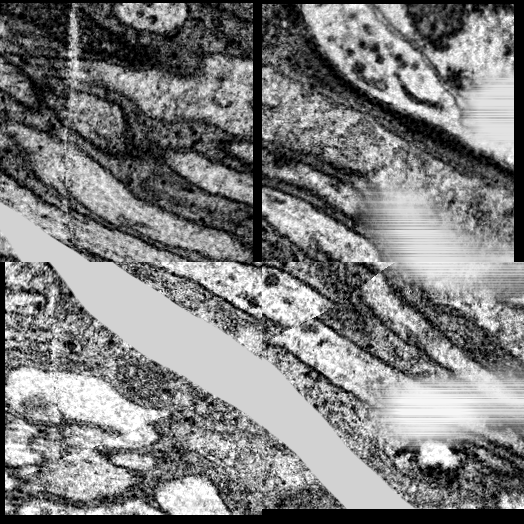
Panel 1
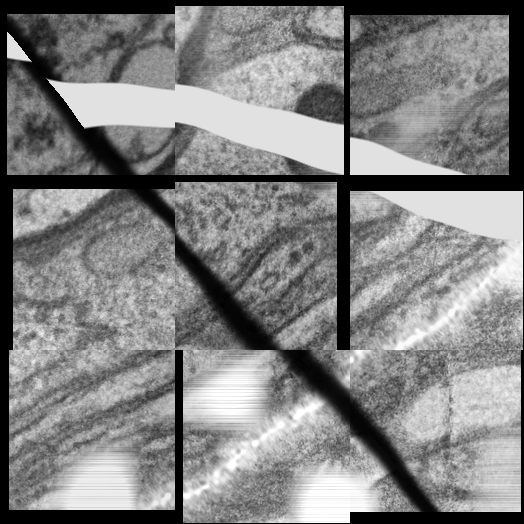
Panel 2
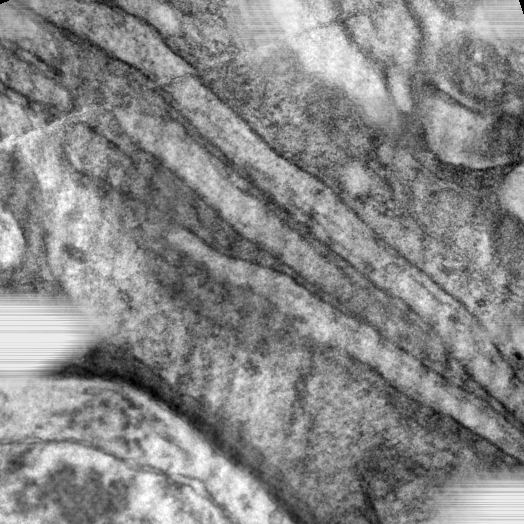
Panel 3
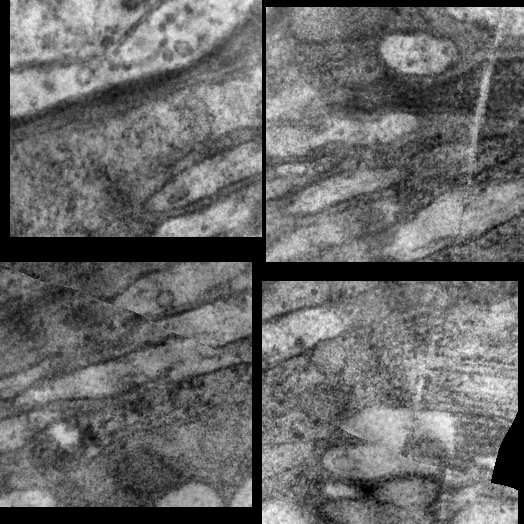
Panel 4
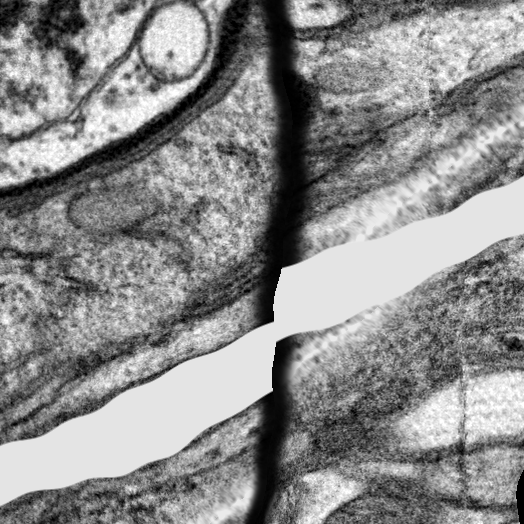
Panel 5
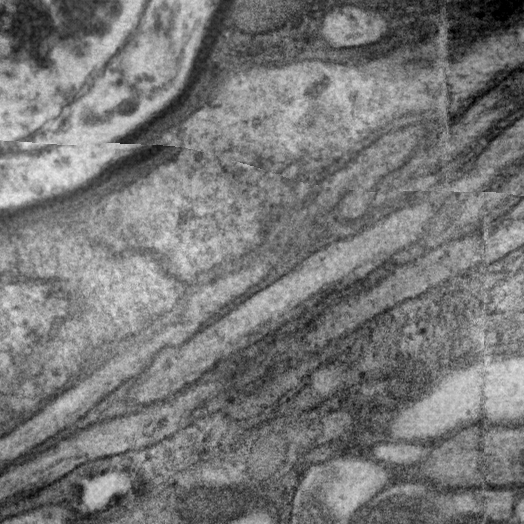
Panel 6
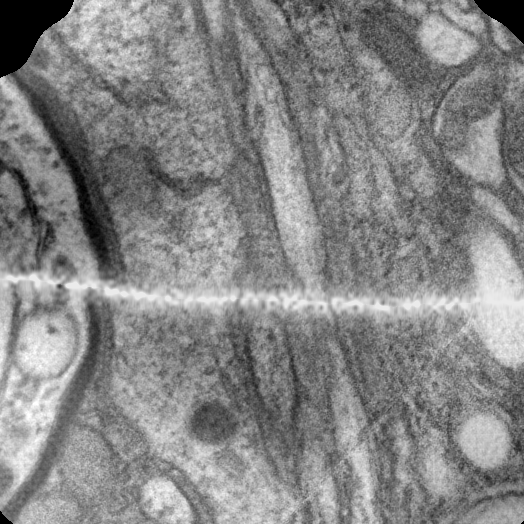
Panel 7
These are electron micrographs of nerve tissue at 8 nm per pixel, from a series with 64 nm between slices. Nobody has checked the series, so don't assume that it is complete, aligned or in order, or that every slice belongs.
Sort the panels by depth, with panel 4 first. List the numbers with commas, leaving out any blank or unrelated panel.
4, 1, 3, 6, 7, 5, 2

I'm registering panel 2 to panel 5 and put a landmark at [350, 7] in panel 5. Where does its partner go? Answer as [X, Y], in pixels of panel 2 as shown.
[373, 20]

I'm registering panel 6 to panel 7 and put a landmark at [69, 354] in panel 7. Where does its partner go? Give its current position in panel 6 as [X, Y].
[174, 71]

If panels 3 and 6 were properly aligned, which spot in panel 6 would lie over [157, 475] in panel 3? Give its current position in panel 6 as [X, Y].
[79, 89]

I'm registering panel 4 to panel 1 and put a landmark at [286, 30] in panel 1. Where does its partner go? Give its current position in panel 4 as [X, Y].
[272, 42]

